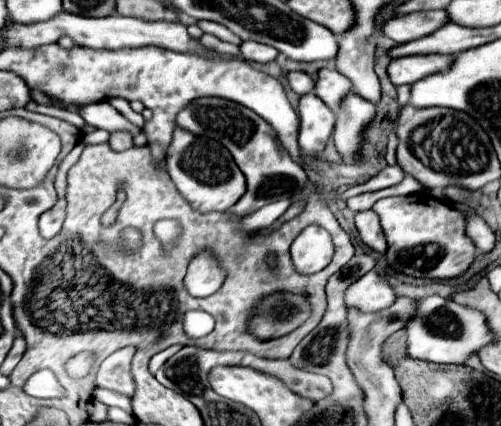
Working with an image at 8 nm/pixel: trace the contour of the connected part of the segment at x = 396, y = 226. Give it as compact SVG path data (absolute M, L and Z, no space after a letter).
M427 193L387 197L373 205L387 239L387 263L409 277L457 279L467 273L477 257L475 243L467 237L467 213L441 203Z

